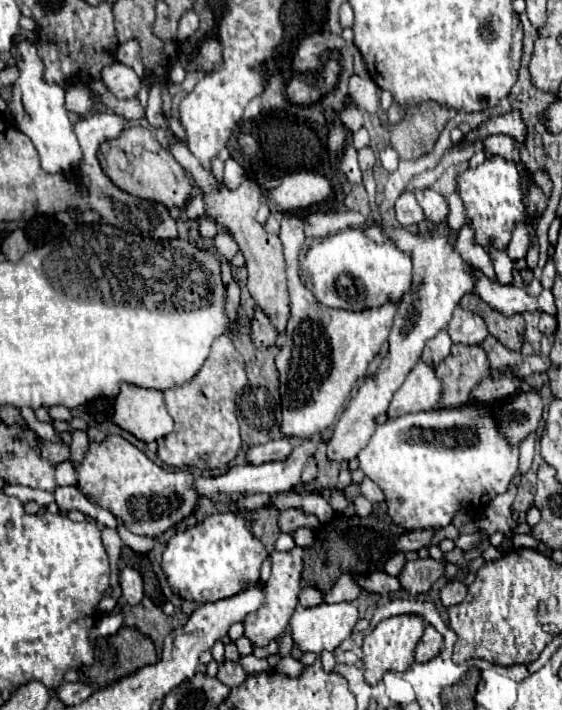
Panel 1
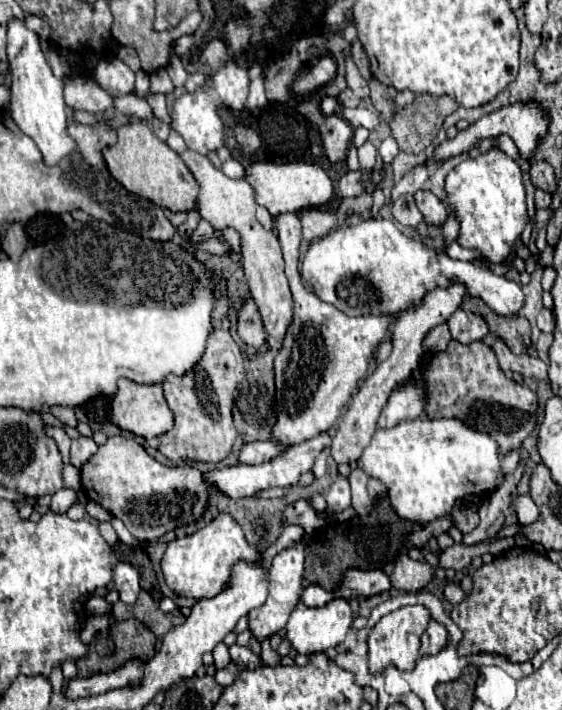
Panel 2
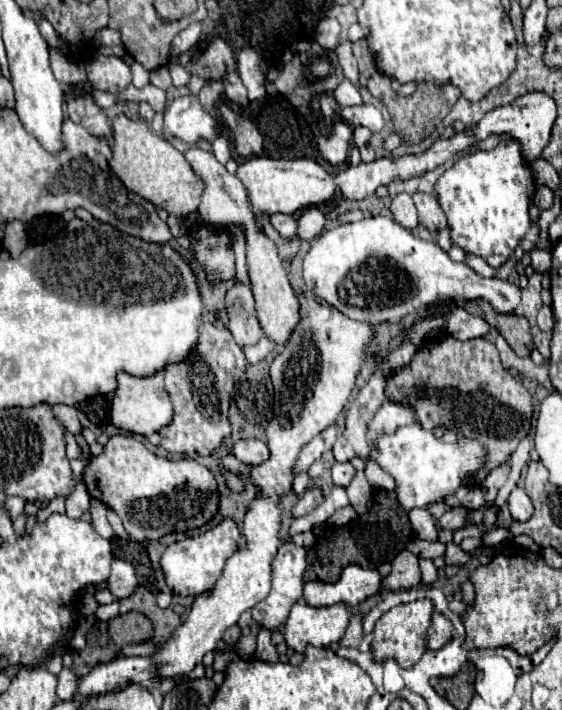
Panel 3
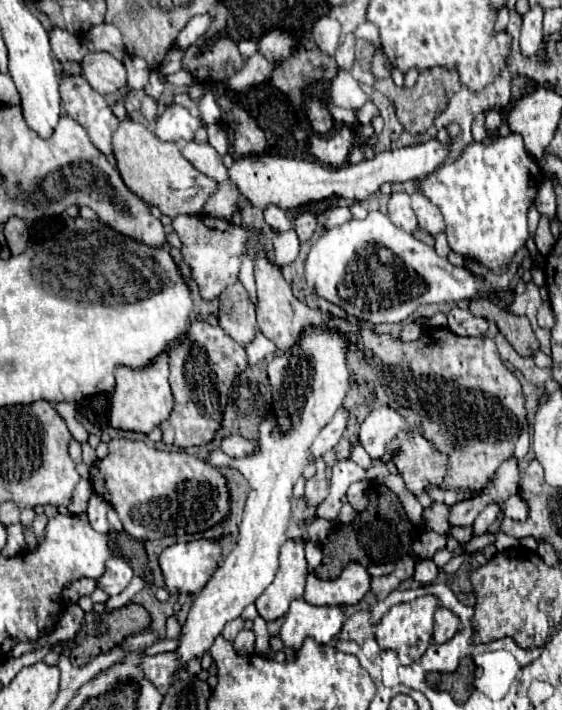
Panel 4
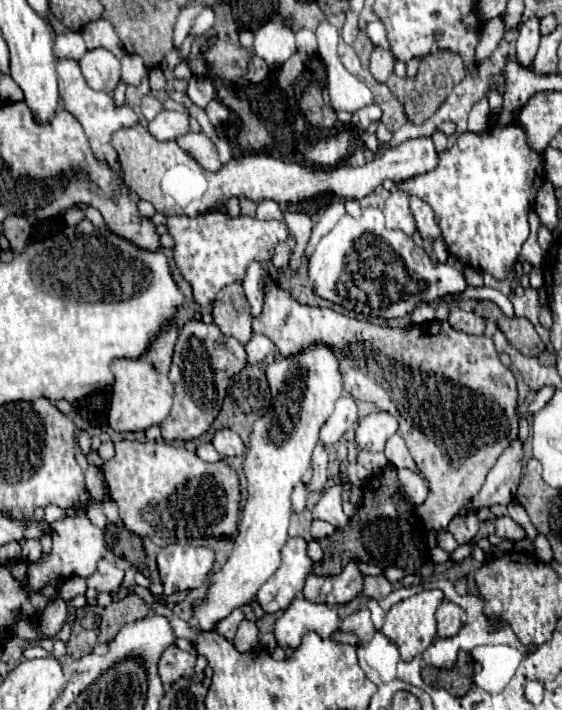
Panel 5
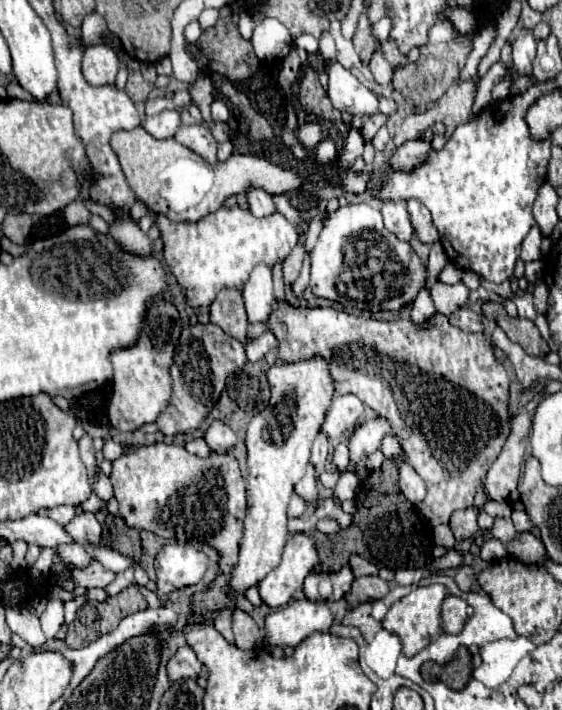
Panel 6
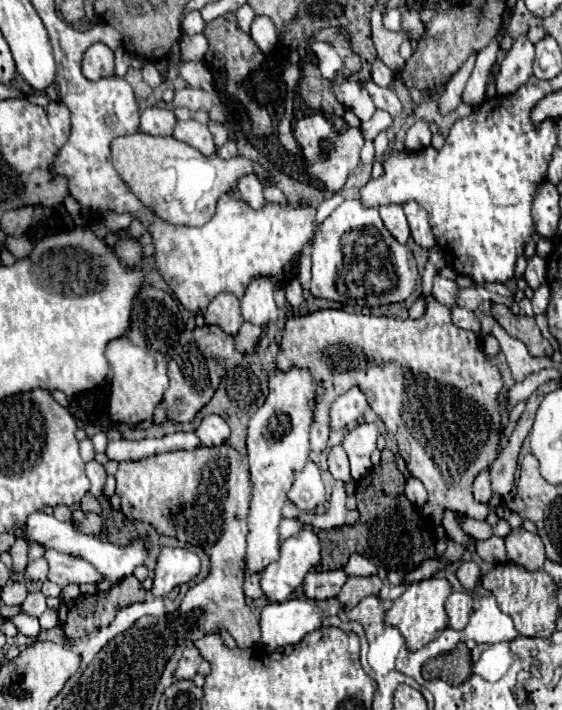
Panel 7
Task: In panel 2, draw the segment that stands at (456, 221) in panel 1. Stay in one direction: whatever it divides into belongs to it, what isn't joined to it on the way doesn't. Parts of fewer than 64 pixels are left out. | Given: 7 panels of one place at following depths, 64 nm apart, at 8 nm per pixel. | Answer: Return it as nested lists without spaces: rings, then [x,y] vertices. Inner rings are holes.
[[[450,216],[450,218],[446,220],[446,224],[442,226],[442,236],[444,236],[444,246],[446,246],[446,248],[448,248],[448,246],[452,244],[452,240],[458,236],[458,230],[460,230],[460,226],[456,224],[456,218]]]

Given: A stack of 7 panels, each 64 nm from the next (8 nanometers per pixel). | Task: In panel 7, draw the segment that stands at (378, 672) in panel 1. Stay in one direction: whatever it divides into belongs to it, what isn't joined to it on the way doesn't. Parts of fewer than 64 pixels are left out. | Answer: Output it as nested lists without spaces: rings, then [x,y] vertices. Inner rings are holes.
[[[428,578],[410,584],[406,586],[404,594],[392,602],[390,610],[386,612],[386,624],[400,628],[410,650],[420,650],[424,644],[436,640],[436,636],[440,636],[440,632],[448,626],[448,614],[444,610],[444,602],[450,594],[452,586],[446,578]]]

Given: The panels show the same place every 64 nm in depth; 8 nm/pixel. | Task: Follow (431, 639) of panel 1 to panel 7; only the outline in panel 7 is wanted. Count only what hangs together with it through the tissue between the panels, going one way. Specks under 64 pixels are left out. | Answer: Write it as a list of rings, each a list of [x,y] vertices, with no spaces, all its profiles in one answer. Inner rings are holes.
[[[452,592],[446,600],[446,612],[448,612],[448,626],[462,630],[468,624],[470,612],[472,612],[472,596],[468,592]]]

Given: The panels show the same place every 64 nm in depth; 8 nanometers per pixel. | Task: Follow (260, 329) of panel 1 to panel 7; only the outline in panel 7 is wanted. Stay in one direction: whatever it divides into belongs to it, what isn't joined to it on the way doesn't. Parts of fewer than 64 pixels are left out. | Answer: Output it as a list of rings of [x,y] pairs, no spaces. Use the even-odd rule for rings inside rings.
[[[220,294],[216,296],[210,306],[204,312],[206,324],[216,324],[228,334],[236,334],[240,324],[244,322],[242,312],[240,312],[240,300],[232,294]]]

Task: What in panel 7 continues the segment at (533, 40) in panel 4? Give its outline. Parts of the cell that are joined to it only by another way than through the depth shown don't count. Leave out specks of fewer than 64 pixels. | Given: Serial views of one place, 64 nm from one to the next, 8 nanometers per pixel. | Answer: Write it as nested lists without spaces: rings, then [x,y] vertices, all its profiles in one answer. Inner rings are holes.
[[[520,36],[514,40],[512,48],[504,56],[500,64],[500,72],[496,76],[496,90],[500,96],[508,96],[516,92],[522,84],[528,82],[532,76],[532,62],[534,62],[534,44]]]

